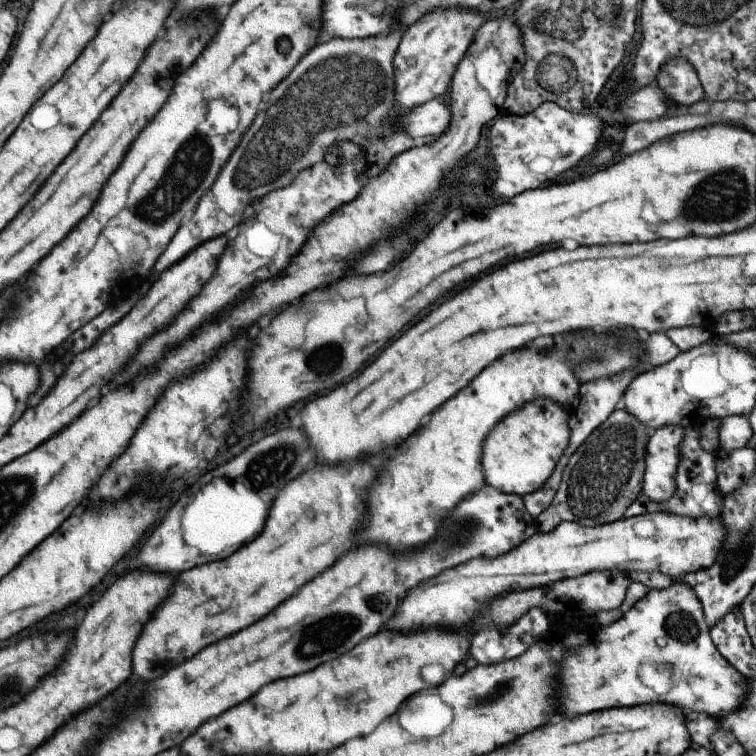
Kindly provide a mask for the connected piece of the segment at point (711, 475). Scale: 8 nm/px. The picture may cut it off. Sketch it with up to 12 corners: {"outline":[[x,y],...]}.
{"outline":[[684,428],[674,492],[651,501],[643,492],[624,516],[666,511],[716,520],[724,496],[699,430]]}

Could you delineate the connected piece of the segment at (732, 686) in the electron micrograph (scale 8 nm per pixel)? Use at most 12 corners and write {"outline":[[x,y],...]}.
{"outline":[[692,588],[565,650],[557,712],[669,704],[723,718],[745,680]]}

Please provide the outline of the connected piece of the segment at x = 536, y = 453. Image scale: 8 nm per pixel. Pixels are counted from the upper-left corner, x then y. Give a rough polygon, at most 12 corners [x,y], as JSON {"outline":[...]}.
{"outline":[[563,405],[509,412],[481,444],[485,485],[523,497],[568,444]]}

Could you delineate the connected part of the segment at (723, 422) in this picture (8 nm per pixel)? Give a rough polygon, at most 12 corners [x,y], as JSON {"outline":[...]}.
{"outline":[[747,417],[719,420],[725,451],[746,447],[753,434]]}

